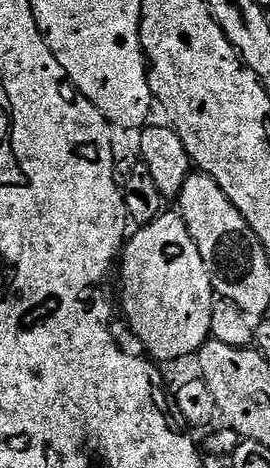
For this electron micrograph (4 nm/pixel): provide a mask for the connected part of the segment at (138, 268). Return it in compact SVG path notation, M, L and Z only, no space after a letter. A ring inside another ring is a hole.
M163 212L162 216L157 217L155 221L149 221L148 224L141 226L137 231L139 233L136 234L135 237L133 234L133 236L127 240L120 254L120 269L122 265L122 309L126 312L126 321L130 324L131 331L134 332L136 336L142 337L143 343L150 348L150 350L148 350L149 356L153 358L155 362L178 361L181 357L193 358L202 348L202 345L212 337L211 329L213 327L213 315L216 308L216 290L212 270L205 258L202 257L197 242L194 241L190 234L186 226L186 220L177 212Z

